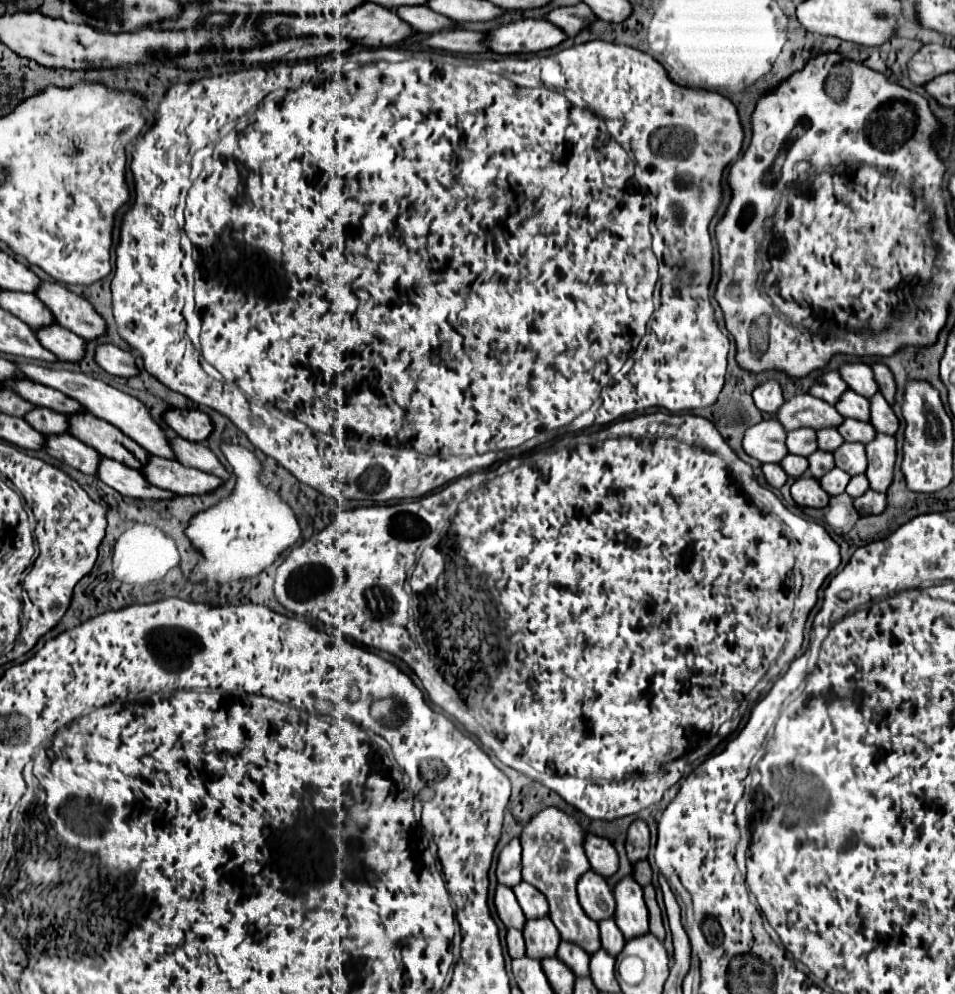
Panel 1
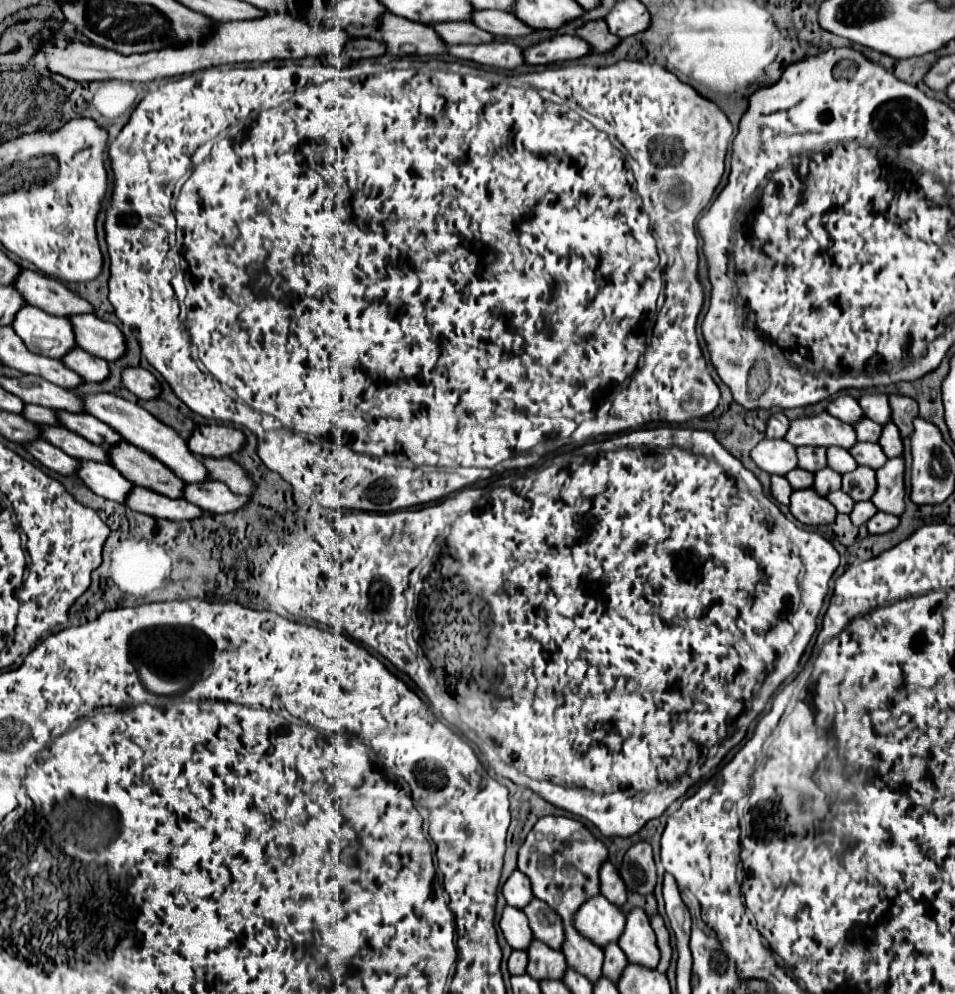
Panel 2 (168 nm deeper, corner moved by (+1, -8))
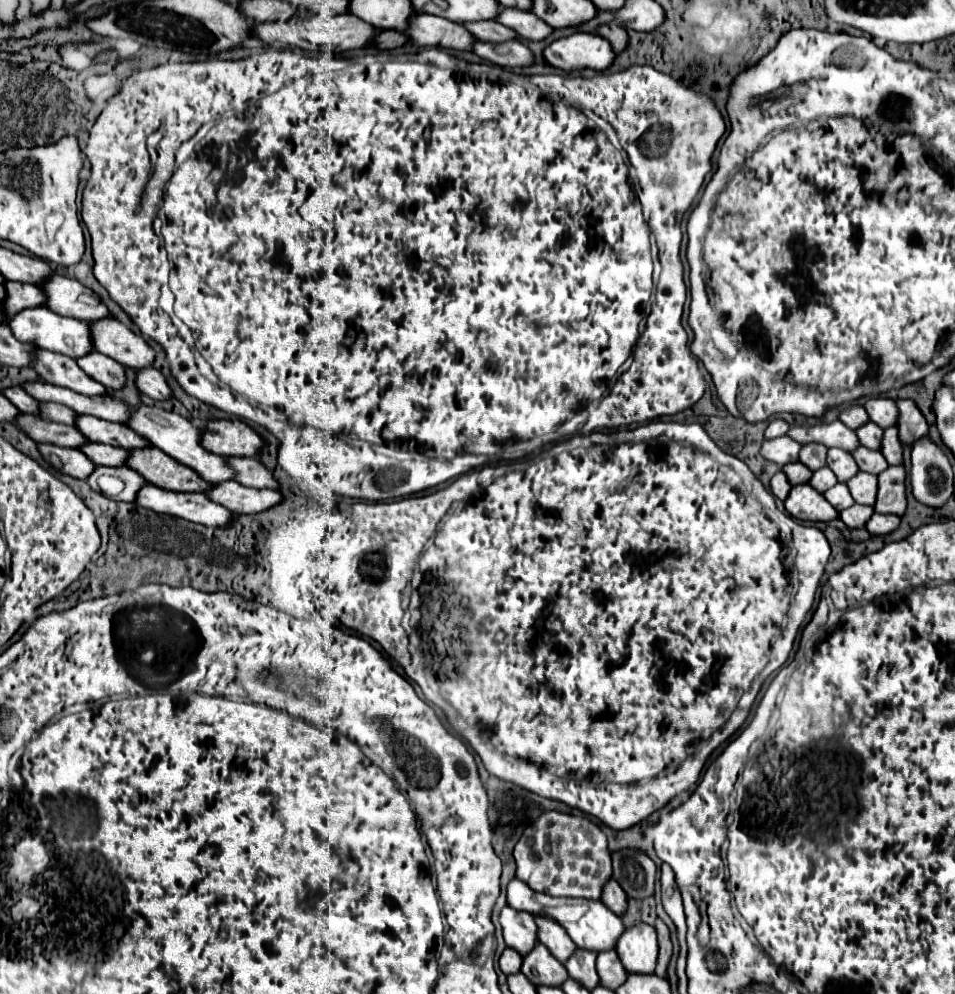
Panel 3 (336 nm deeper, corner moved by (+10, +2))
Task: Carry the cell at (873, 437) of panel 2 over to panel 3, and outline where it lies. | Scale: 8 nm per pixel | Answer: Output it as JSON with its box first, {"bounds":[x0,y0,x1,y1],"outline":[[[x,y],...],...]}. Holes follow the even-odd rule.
{"bounds":[856,421,882,449],"outline":[[[872,421],[864,423],[860,429],[856,429],[856,435],[858,435],[858,439],[860,439],[860,443],[862,443],[864,447],[870,447],[870,449],[880,449],[882,429],[880,429],[876,423],[872,423]]]}

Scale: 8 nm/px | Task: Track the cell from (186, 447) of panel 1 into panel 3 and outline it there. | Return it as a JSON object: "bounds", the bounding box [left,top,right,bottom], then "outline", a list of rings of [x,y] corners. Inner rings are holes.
{"bounds":[224,457,278,489],"outline":[[[228,457],[224,461],[232,465],[236,473],[236,481],[246,487],[256,487],[256,489],[264,489],[264,487],[276,489],[278,487],[272,473],[256,457]]]}

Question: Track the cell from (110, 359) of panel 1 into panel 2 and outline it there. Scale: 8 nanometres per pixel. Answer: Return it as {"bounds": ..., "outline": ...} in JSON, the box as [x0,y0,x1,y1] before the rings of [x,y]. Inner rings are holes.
{"bounds":[123,367,161,399],"outline":[[[129,367],[123,371],[123,385],[135,393],[139,399],[157,399],[161,395],[161,385],[157,383],[157,379],[141,367]]]}

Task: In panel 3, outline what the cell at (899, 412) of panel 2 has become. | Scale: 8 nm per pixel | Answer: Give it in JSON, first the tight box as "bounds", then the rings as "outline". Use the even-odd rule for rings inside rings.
{"bounds":[898,399,928,445],"outline":[[[898,399],[898,435],[902,443],[912,445],[916,439],[920,439],[922,435],[928,433],[928,423],[924,421],[924,415],[920,413],[920,409],[916,409],[914,401],[908,399]]]}

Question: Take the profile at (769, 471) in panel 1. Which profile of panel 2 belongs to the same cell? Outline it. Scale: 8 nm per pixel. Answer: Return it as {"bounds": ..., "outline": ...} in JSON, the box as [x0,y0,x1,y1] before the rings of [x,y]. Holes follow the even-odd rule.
{"bounds":[771,475,793,505],"outline":[[[773,475],[773,477],[771,477],[771,493],[773,493],[773,497],[775,497],[779,503],[789,505],[789,497],[791,497],[791,493],[793,493],[793,487],[789,485],[789,481],[787,481],[785,477]]]}

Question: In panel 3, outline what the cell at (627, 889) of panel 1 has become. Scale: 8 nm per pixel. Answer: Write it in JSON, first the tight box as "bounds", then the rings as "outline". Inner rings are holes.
{"bounds":[616,921,658,973],"outline":[[[634,921],[632,927],[620,935],[616,943],[616,953],[630,973],[654,973],[656,957],[658,957],[658,943],[656,943],[656,929],[648,923]]]}

